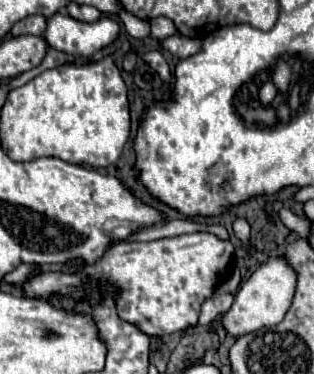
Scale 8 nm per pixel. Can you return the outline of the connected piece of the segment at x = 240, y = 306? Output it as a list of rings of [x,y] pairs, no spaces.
[[[271,256],[249,276],[247,282],[241,284],[241,288],[235,294],[233,306],[223,318],[223,328],[231,336],[239,338],[259,328],[271,328],[279,324],[291,306],[291,300],[295,296],[295,286],[297,286],[297,274],[289,264],[289,260],[285,256]]]

